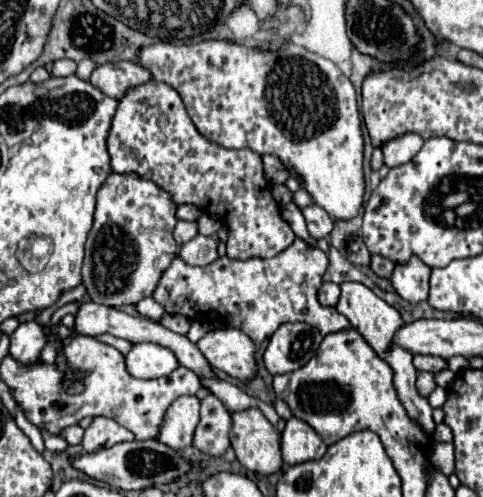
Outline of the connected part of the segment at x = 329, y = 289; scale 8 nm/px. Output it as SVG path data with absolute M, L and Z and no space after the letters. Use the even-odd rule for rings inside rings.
M323 284L319 288L319 302L323 306L335 306L339 302L339 286L337 284Z

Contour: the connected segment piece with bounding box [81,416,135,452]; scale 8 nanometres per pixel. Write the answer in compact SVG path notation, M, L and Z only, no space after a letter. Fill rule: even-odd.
M99 416L85 430L85 436L83 436L83 444L81 446L87 452L97 452L103 446L109 448L109 446L115 446L119 442L127 442L127 440L135 440L135 434L129 432L127 428L123 428L121 424L117 424L111 418Z

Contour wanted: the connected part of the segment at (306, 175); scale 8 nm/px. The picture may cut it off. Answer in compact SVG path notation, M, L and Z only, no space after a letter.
M203 40L197 44L171 44L171 42L157 42L151 44L147 48L143 48L143 52L139 52L139 60L137 60L143 68L147 68L153 76L153 80L157 82L165 82L171 88L175 88L179 92L179 96L183 98L183 104L187 108L187 114L191 116L195 128L213 144L219 144L223 148L251 148L257 154L273 154L277 158L281 158L281 162L285 162L295 175L300 179L301 187L315 200L317 206L325 208L331 218L341 220L341 218L353 218L357 216L361 202L363 202L363 190L365 190L365 182L363 182L363 136L361 136L361 116L359 116L359 108L357 108L357 93L351 80L339 70L337 64L333 64L331 60L317 56L313 52L307 52L303 48L301 54L289 54L289 56L281 56L279 50L259 50L259 48L247 48L243 44L231 42L231 40Z

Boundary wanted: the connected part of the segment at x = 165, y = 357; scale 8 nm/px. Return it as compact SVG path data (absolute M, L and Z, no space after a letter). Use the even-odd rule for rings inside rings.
M139 342L133 344L133 348L125 356L125 366L131 376L145 380L171 374L179 366L179 362L169 348L153 342Z

